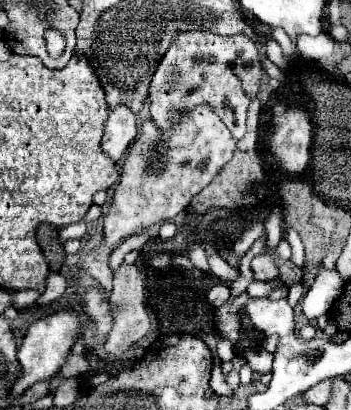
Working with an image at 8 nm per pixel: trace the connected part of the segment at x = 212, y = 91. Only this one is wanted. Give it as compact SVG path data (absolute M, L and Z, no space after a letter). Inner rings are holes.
M208 30L178 34L152 76L150 116L160 130L166 130L172 126L174 110L192 110L198 104L208 104L230 128L234 139L240 140L246 134L246 110L258 94L260 78L260 48L246 34L218 36Z

